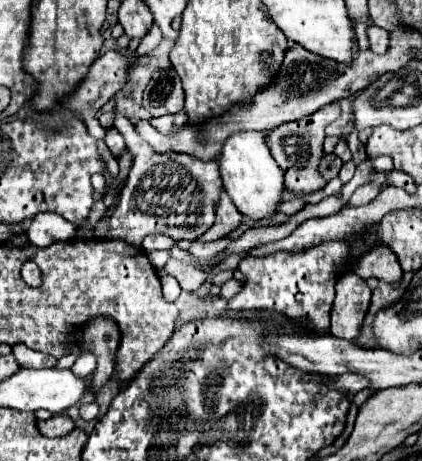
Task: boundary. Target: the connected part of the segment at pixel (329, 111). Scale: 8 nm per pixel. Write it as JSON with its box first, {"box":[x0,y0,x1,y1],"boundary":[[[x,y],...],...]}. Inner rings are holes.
{"box":[267,101,341,193],"boundary":[[[333,101],[331,105],[325,105],[323,109],[311,113],[311,117],[303,117],[303,121],[283,123],[283,125],[269,131],[267,145],[269,145],[273,159],[277,161],[277,165],[285,173],[285,187],[287,189],[293,189],[299,193],[313,193],[313,191],[325,187],[325,179],[321,179],[321,175],[317,171],[319,161],[323,157],[323,137],[325,137],[323,129],[339,115],[341,115],[339,101]]]}

